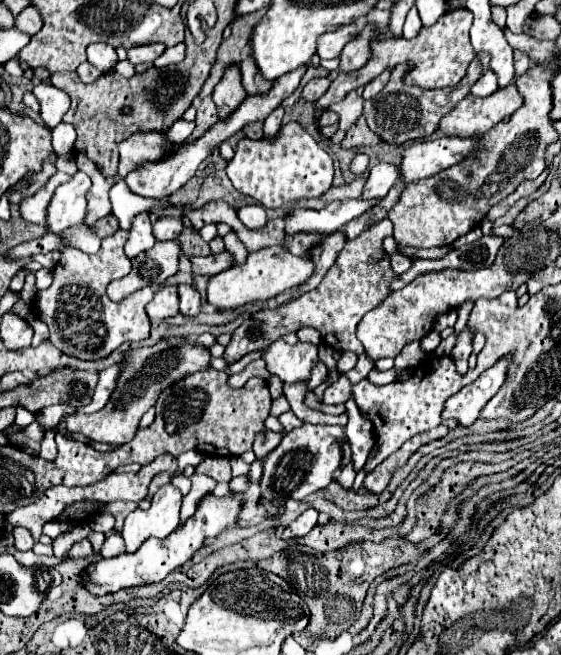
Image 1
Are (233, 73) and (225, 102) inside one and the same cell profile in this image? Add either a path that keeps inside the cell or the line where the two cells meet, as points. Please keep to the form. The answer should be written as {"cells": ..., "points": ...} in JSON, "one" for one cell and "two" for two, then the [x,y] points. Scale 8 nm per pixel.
{"cells":"one","points":[[227,88]]}

